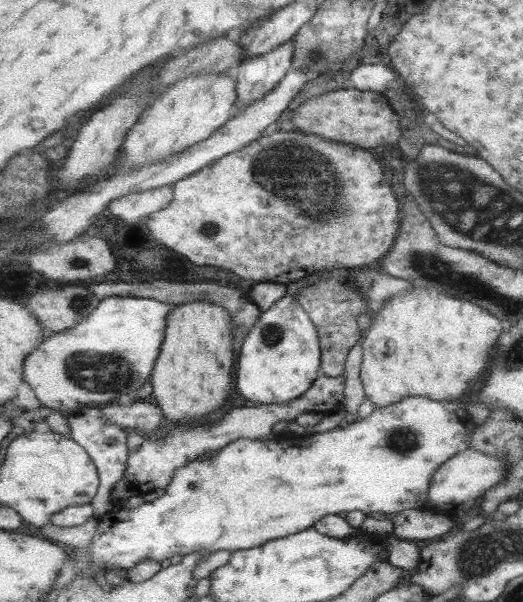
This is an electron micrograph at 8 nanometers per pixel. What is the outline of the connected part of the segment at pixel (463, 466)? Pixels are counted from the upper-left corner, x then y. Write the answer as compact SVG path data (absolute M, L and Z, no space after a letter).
M467 447L462 453L455 454L452 458L443 462L443 465L439 466L439 469L431 475L426 490L429 505L435 506L441 512L453 510L455 506L459 509L467 509L475 504L475 500L481 494L491 489L502 479L506 470L497 458L471 449L471 447Z

